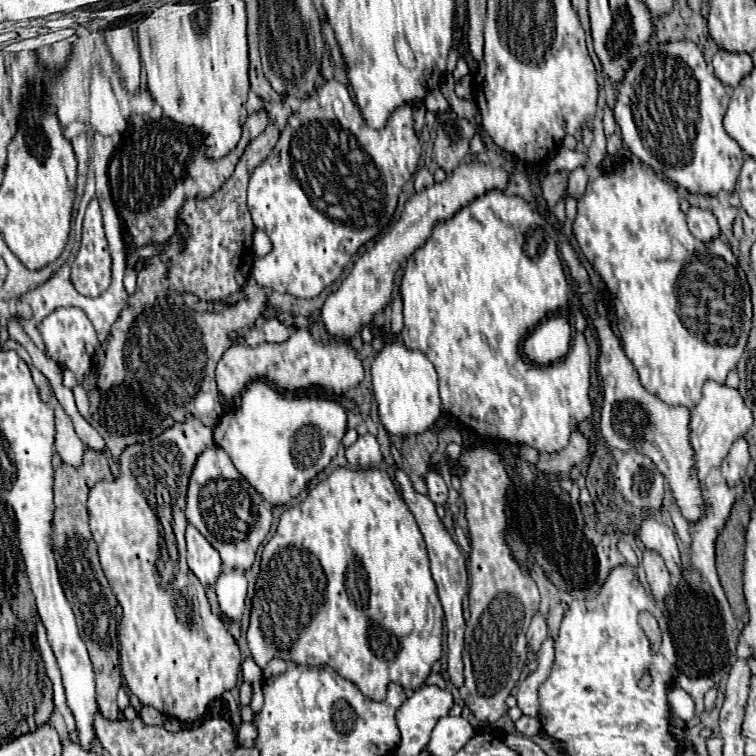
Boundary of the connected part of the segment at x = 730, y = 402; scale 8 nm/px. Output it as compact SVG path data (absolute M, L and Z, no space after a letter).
M708 380L702 390L702 400L690 412L690 436L688 436L690 446L694 448L694 470L700 482L706 480L706 476L714 466L722 464L734 440L744 436L750 430L750 426L752 426L752 412L744 404L738 390Z

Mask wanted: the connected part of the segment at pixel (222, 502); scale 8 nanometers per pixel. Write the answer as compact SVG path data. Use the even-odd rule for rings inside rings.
M214 446L206 448L192 468L186 494L186 518L218 550L224 568L250 570L258 546L264 542L272 528L272 506L266 504L260 494L246 482L246 478L234 468L230 456L222 448Z

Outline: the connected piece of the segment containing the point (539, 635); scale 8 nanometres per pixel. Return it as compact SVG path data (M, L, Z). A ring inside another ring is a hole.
M536 612L536 614L532 616L532 622L530 622L528 632L526 632L528 646L530 646L534 652L538 652L538 648L540 648L540 644L542 644L542 640L544 640L546 636L548 636L546 620L544 620L544 616L542 616L540 612Z

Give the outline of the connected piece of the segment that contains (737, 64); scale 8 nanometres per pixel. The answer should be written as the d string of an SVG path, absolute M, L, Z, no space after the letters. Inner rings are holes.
M718 50L712 60L716 76L726 86L738 86L738 82L754 68L752 58L748 54L734 54L728 50Z

